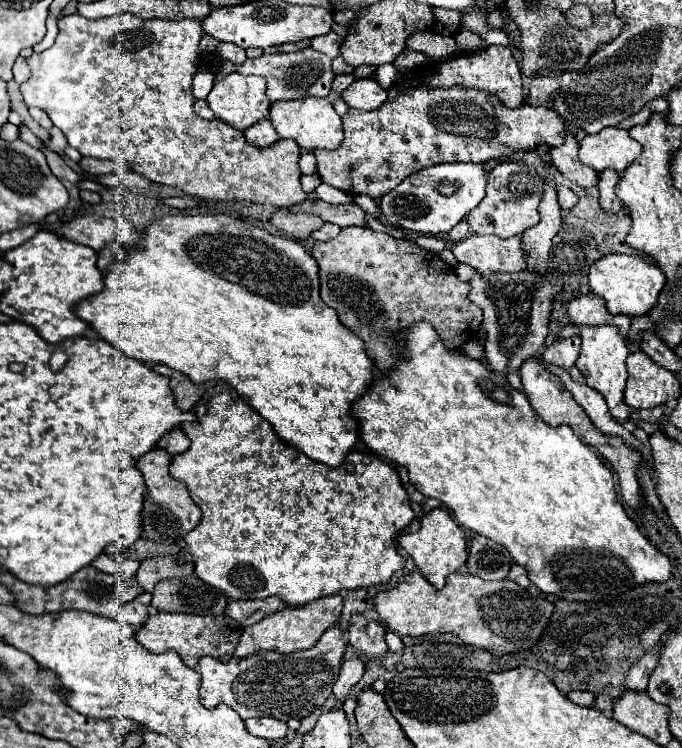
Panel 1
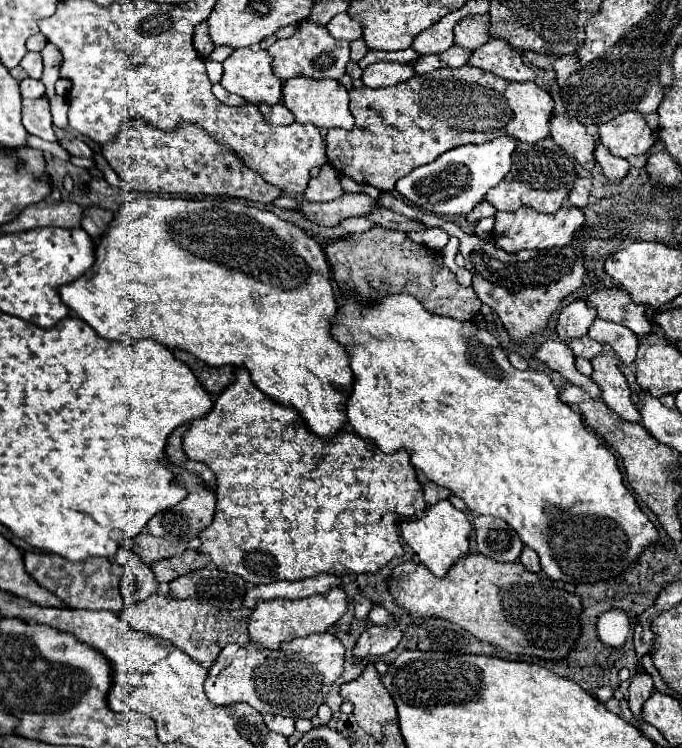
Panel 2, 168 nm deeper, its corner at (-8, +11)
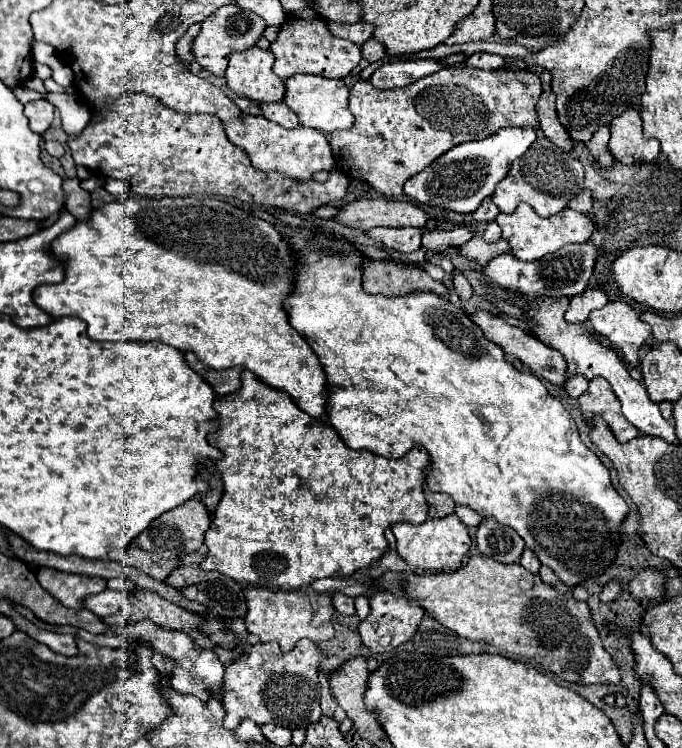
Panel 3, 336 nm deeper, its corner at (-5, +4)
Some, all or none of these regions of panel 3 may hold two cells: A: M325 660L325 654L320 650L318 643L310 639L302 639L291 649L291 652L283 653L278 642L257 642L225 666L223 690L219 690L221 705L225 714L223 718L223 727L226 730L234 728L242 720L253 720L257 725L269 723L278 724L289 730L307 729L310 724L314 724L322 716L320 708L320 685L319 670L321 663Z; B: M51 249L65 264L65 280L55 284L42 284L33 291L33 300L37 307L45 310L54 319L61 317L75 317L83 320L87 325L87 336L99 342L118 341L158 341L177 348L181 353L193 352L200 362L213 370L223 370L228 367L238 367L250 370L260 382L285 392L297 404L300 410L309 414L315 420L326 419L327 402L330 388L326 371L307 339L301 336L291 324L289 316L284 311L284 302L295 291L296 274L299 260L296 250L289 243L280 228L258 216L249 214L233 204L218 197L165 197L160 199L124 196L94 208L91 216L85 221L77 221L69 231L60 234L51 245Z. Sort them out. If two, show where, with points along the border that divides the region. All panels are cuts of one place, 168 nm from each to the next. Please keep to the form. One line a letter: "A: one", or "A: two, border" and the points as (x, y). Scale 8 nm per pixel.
A: one
B: one

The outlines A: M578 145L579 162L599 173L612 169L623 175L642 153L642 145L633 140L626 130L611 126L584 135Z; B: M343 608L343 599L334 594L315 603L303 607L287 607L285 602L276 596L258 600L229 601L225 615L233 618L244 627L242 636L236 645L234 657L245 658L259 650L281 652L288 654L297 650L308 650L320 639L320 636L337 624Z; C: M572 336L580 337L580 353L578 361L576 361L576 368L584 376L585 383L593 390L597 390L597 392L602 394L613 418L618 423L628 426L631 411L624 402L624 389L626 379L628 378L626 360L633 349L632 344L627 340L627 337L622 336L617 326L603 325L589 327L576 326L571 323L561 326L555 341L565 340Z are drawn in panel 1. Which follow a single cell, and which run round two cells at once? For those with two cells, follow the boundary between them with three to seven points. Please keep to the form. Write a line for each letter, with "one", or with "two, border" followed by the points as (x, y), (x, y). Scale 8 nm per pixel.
A: one
B: two, border (286, 607), (274, 613), (269, 613), (256, 623), (244, 627)
C: one

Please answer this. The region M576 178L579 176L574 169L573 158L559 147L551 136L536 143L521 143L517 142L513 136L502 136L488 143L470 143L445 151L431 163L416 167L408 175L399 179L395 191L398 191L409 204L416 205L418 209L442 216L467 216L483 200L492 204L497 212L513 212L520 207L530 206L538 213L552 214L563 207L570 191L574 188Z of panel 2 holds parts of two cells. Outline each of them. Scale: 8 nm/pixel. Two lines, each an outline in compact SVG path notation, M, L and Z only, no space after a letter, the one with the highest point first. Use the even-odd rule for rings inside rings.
M513 136L496 137L488 143L456 146L399 179L395 191L409 204L436 215L467 216L492 187L503 181L512 168L511 155L517 147Z
M551 136L545 137L536 143L517 142L517 147L514 148L511 155L511 161L512 168L508 175L485 195L485 201L492 204L497 212L513 212L520 209L520 207L530 206L538 213L556 213L560 207L563 207L570 191L574 188L576 178L579 178L576 169L574 169L573 158L559 147Z

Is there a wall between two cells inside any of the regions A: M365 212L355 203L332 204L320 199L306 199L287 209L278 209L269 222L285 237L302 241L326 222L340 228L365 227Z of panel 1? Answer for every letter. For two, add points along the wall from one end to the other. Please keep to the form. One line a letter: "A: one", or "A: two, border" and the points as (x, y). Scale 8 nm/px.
A: two, border (286, 210), (292, 213), (301, 211), (311, 213), (317, 215), (324, 222)

